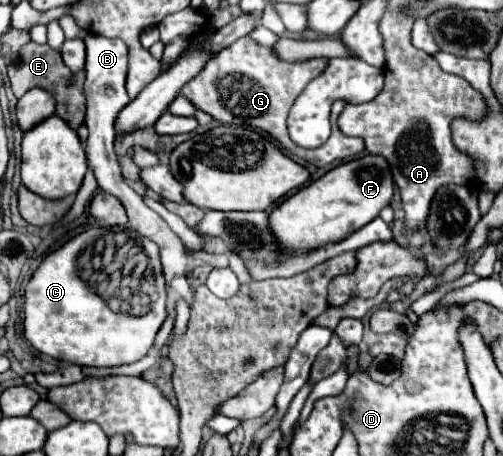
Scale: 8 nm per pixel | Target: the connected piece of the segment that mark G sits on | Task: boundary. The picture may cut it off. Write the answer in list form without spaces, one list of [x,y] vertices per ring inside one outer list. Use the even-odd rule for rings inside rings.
[[[242,37],[242,39],[234,41],[230,47],[216,53],[202,67],[202,71],[180,89],[180,95],[184,95],[194,107],[212,115],[222,125],[250,125],[256,129],[264,129],[290,155],[294,153],[302,161],[308,161],[316,167],[324,167],[324,165],[330,165],[332,161],[340,161],[340,159],[346,159],[346,157],[352,157],[352,155],[358,155],[360,151],[364,151],[362,139],[346,137],[336,125],[338,115],[342,113],[342,109],[346,105],[344,101],[336,101],[332,105],[332,117],[330,117],[332,135],[318,149],[298,147],[294,141],[290,141],[290,137],[286,133],[286,117],[288,117],[290,105],[300,95],[300,89],[304,89],[308,85],[308,81],[312,81],[312,77],[316,77],[316,73],[320,73],[324,63],[326,63],[326,59],[312,59],[312,61],[288,65],[284,61],[276,61],[276,57],[272,57],[270,47],[262,47],[256,41],[252,41],[250,37]]]

